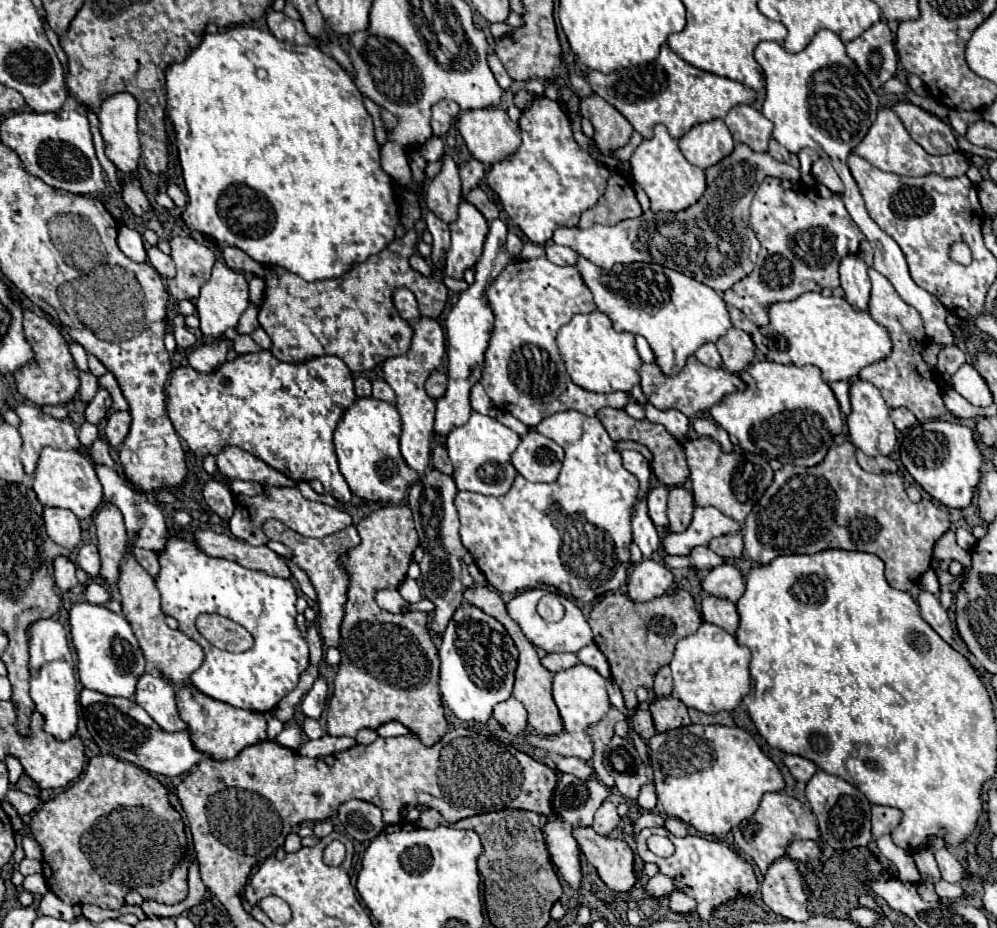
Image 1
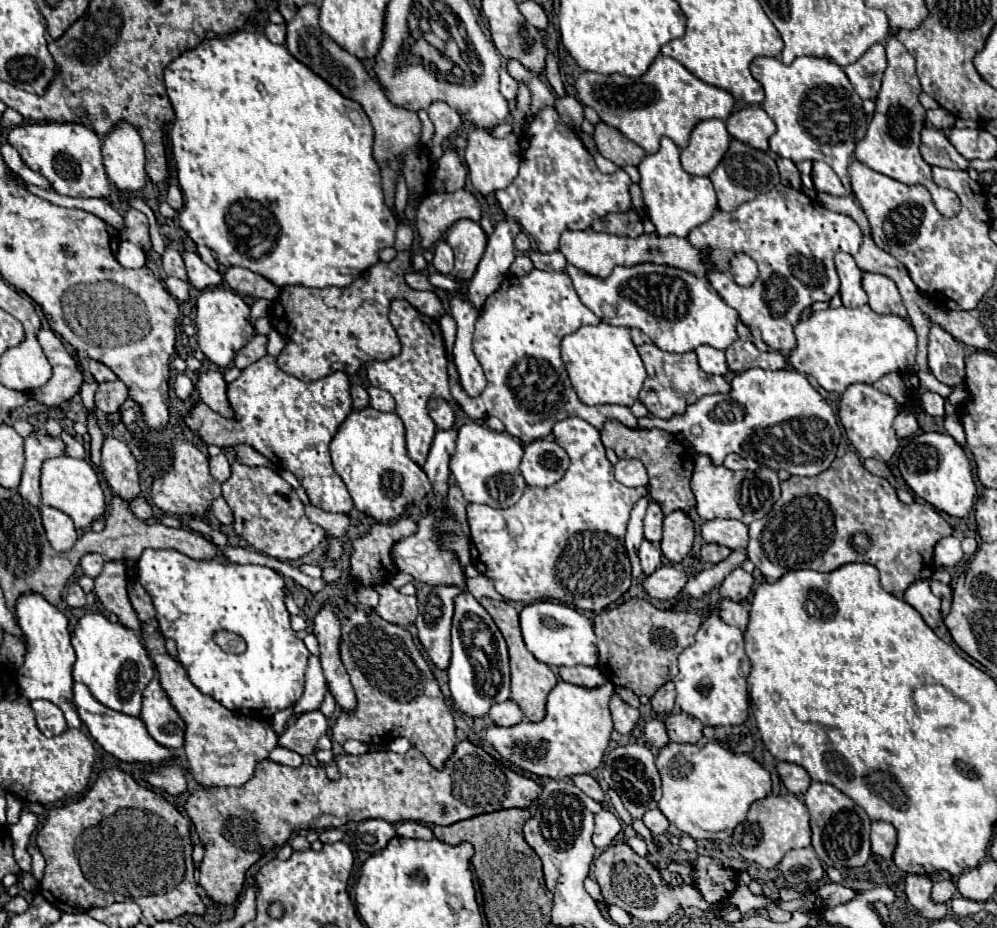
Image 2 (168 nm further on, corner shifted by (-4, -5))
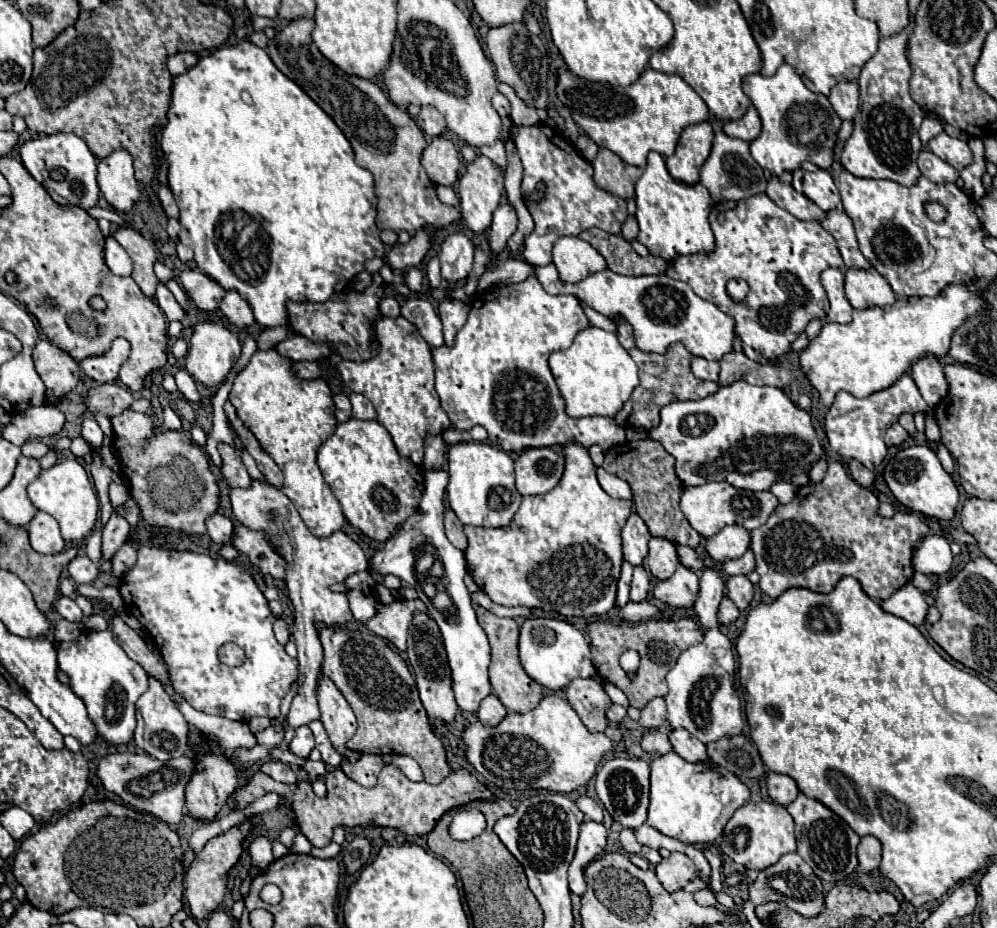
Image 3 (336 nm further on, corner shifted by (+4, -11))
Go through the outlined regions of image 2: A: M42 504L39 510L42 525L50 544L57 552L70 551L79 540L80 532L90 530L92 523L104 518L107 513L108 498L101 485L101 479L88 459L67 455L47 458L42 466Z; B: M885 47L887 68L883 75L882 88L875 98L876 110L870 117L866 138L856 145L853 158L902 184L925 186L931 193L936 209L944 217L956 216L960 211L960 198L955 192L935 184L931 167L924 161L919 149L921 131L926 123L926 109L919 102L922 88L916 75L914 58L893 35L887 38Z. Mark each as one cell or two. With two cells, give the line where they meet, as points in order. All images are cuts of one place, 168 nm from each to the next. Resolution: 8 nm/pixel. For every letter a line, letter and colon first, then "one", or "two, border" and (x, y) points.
A: two, border (43, 506), (49, 505), (63, 511), (73, 521), (73, 525), (79, 532)
B: one

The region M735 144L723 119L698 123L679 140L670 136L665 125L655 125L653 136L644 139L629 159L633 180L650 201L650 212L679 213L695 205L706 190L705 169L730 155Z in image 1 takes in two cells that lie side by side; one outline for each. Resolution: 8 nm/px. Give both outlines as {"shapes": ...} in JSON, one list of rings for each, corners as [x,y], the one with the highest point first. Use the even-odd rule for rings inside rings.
{"shapes":[[[[723,119],[698,123],[678,140],[678,146],[686,161],[703,170],[730,155],[735,144]]],[[[655,125],[653,136],[644,139],[633,153],[629,159],[631,174],[634,182],[646,193],[650,201],[650,212],[679,213],[695,205],[704,195],[707,186],[705,170],[686,161],[678,140],[670,136],[665,125]]]]}

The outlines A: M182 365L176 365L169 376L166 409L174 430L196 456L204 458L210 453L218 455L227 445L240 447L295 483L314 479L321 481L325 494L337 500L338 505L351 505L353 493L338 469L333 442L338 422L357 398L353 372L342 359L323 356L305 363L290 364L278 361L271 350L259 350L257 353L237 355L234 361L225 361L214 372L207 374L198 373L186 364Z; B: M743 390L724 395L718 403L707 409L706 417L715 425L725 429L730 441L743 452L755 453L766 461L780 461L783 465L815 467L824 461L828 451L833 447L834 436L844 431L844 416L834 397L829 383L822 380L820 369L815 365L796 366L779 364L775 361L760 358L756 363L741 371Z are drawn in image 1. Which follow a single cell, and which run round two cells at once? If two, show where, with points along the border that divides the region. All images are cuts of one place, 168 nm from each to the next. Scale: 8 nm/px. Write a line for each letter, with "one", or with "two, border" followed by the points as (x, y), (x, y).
A: one
B: one

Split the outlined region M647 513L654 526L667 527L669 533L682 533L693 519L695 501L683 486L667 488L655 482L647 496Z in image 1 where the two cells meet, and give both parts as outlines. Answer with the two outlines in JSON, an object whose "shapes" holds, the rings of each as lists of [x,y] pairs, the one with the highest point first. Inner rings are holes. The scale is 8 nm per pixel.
{"shapes":[[[[655,482],[648,492],[647,513],[656,528],[667,527],[669,524],[667,516],[668,495],[669,488],[659,482]]],[[[683,486],[670,487],[667,502],[668,532],[686,531],[692,522],[694,508],[695,501],[691,491],[686,490]]]]}

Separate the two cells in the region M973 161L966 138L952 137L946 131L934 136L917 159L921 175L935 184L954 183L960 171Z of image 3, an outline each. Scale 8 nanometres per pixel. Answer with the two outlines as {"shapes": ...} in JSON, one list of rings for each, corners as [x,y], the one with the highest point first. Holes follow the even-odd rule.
{"shapes":[[[[946,131],[928,141],[926,148],[959,171],[973,161],[973,154],[966,138],[952,137]]],[[[926,147],[919,152],[917,159],[918,168],[921,175],[935,184],[954,183],[958,180],[960,171],[956,170],[930,152]]]]}

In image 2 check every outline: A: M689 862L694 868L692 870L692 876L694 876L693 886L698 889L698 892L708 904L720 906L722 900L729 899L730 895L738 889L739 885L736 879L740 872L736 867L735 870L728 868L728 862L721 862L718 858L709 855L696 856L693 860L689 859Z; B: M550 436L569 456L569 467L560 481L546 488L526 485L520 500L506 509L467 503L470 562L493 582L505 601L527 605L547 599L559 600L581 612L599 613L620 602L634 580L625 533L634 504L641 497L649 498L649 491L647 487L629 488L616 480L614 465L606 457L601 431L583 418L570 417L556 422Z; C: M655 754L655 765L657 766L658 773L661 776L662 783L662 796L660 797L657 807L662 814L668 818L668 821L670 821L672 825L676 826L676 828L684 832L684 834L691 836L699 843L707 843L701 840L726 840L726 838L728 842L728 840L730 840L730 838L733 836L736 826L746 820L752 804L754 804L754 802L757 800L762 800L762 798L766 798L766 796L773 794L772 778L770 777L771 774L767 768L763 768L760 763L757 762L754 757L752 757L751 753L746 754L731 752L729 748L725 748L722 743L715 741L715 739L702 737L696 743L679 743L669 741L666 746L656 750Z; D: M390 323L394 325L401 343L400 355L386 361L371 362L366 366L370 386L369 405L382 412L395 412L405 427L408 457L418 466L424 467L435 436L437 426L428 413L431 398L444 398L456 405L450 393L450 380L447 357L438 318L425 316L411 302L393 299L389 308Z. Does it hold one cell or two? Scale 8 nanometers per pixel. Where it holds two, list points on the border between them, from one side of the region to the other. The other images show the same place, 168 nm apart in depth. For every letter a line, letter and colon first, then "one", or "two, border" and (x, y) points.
A: one
B: one
C: one
D: two, border (370, 385), (381, 387), (391, 395), (395, 401), (395, 411)

